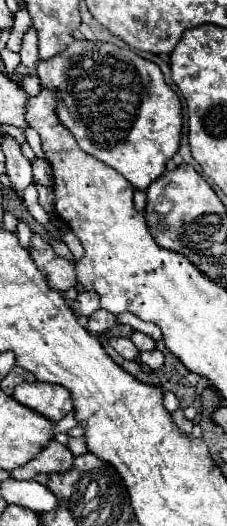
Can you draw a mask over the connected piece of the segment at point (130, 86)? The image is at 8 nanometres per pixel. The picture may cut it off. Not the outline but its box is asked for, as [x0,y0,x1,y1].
[37,40,181,190]

